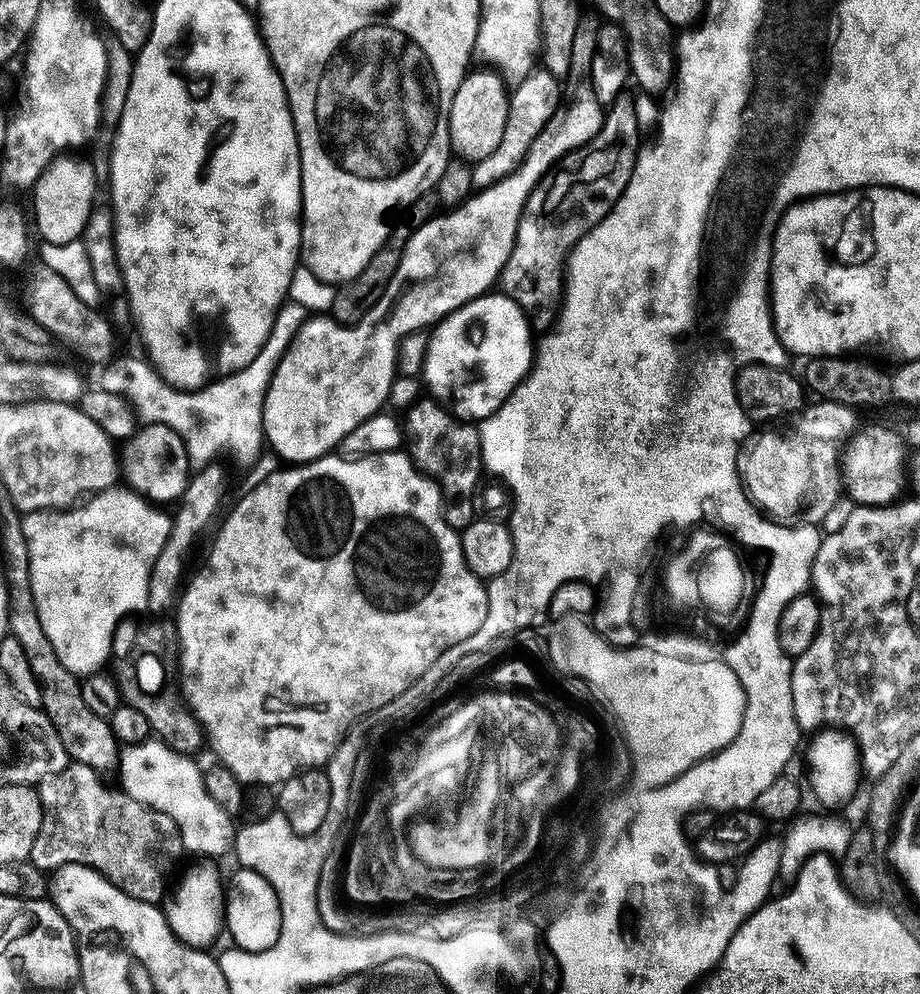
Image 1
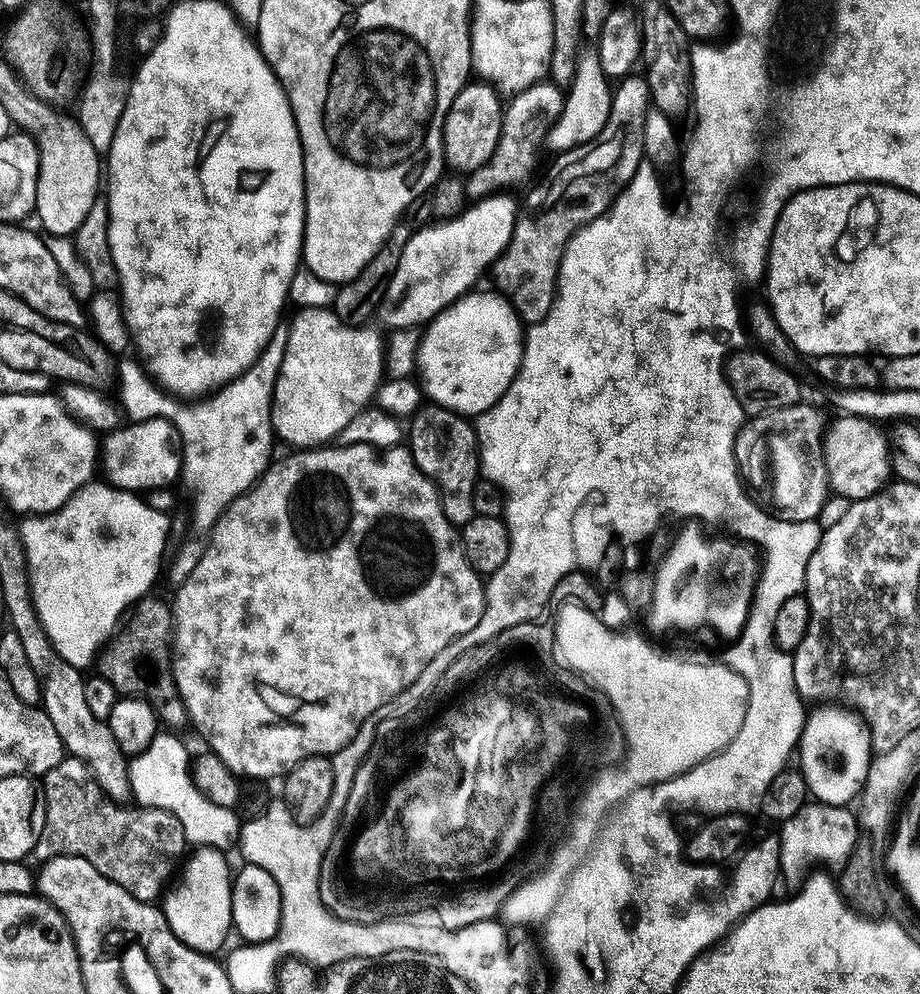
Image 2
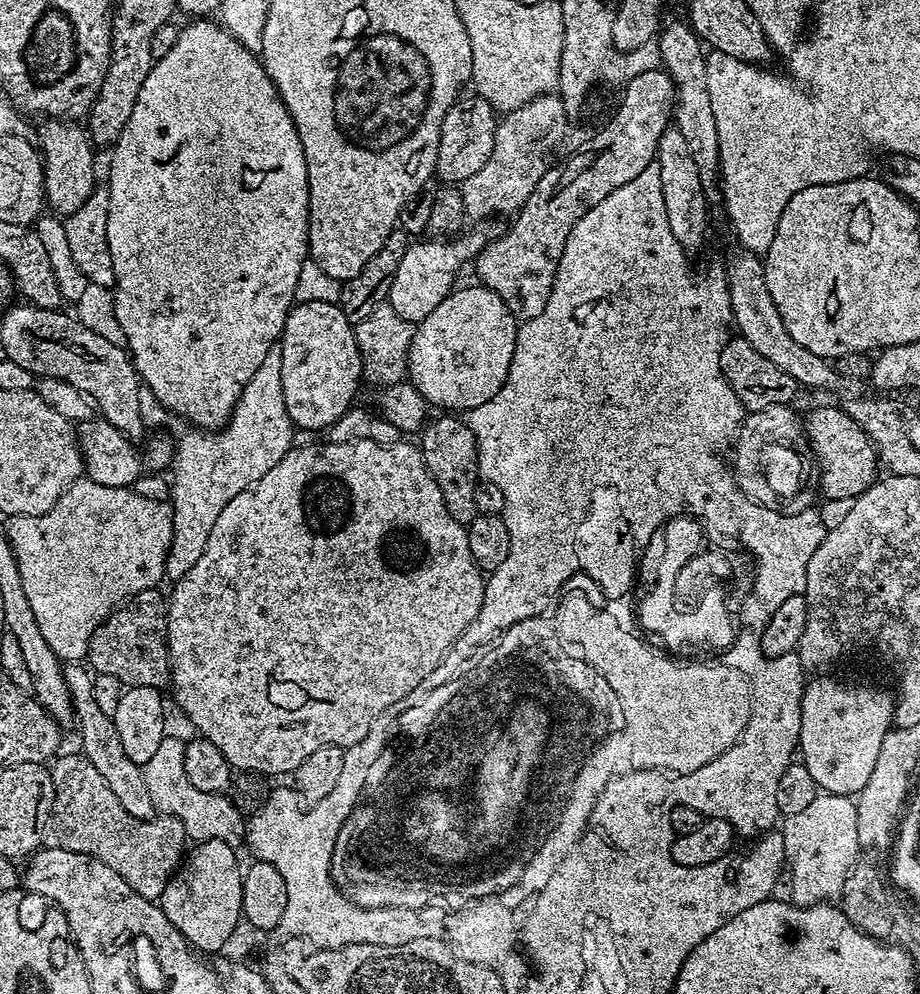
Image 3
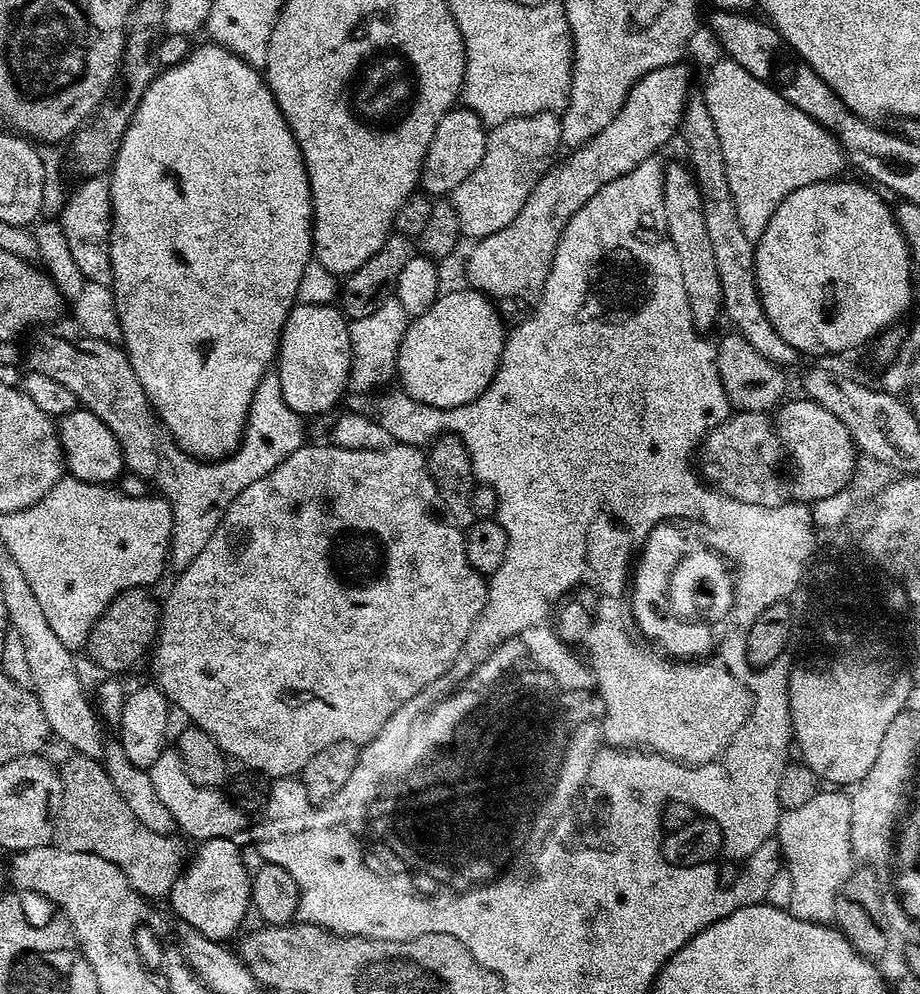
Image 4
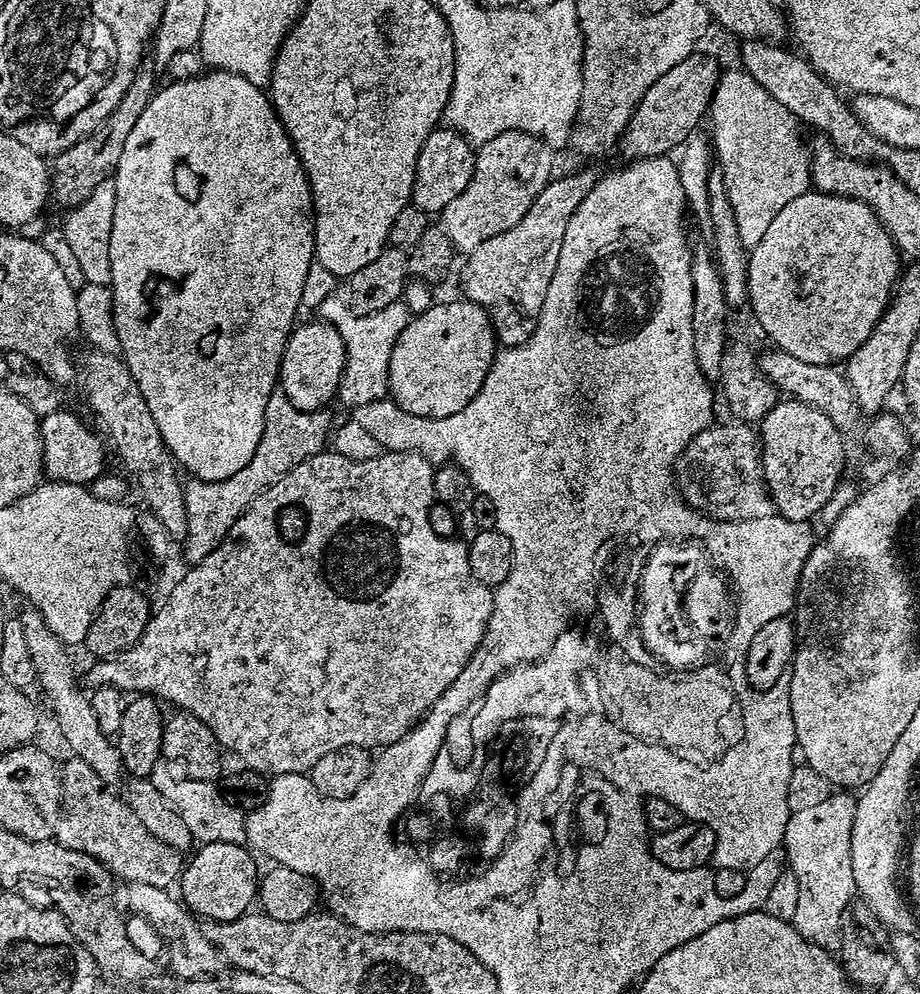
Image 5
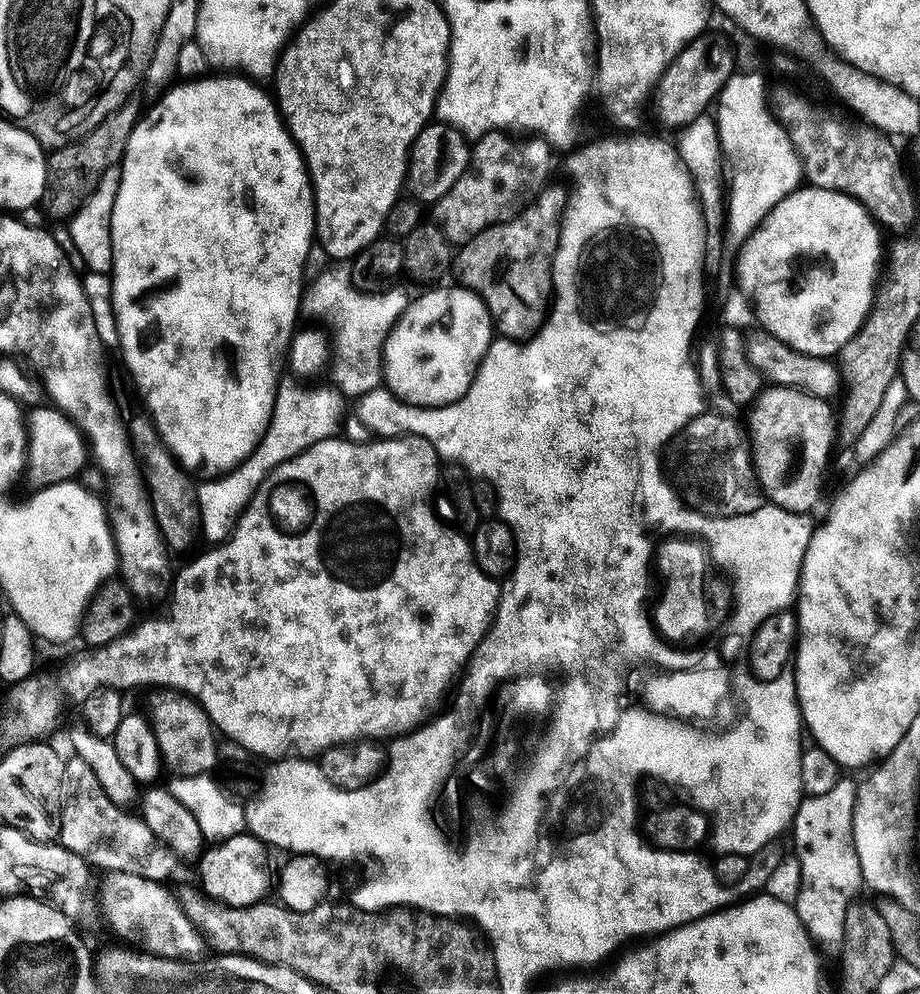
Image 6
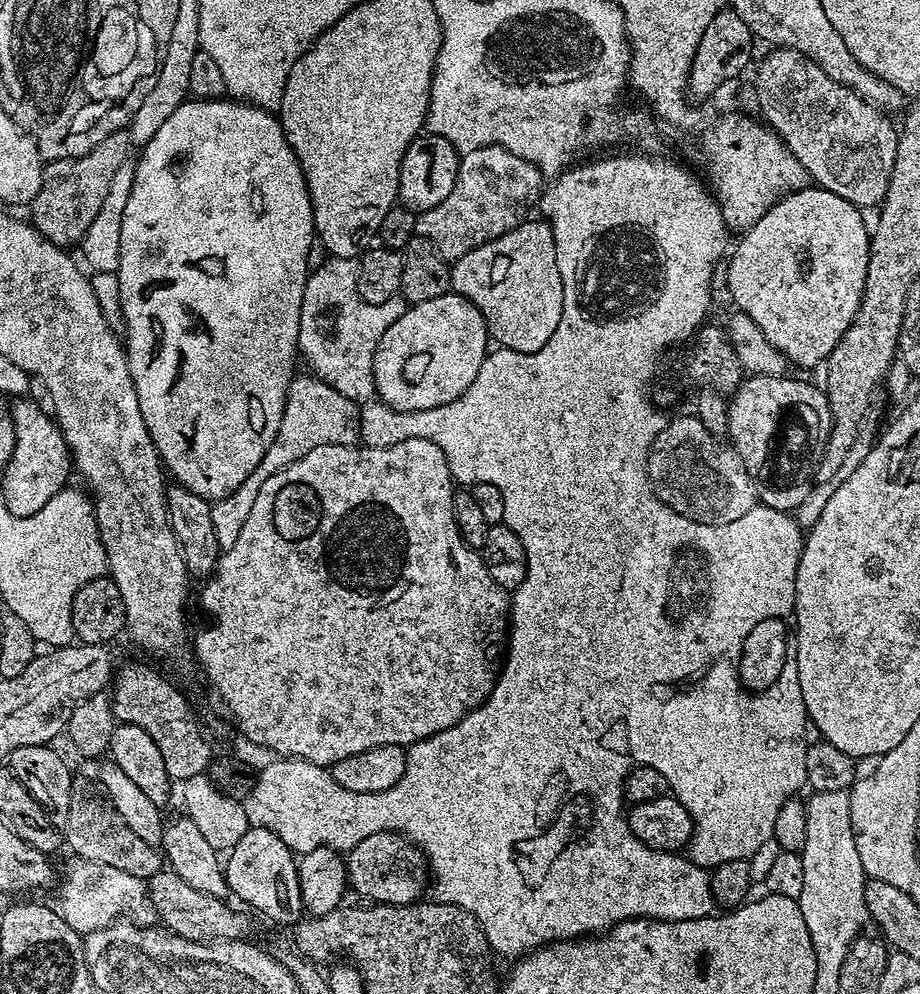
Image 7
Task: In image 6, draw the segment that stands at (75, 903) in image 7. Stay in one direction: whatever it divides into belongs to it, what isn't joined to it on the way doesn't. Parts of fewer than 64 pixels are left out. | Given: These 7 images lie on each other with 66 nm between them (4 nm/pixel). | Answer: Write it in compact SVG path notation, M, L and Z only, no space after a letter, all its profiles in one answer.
M110 872L103 877L100 884L100 912L108 919L108 924L120 936L140 936L139 947L156 956L166 956L176 960L176 952L182 953L184 958L192 958L203 953L206 941L202 936L196 940L199 930L192 932L195 927L182 910L179 899L172 896L164 889L165 885L158 880L138 878L138 874L126 874L125 872Z

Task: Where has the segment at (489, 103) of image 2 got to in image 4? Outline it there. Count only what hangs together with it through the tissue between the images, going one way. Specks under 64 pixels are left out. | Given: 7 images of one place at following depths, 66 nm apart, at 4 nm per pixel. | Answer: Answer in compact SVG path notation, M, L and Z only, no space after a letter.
M453 106L438 122L438 126L434 130L434 138L430 138L430 146L426 150L426 158L422 162L419 187L429 197L447 197L455 188L462 186L462 182L466 182L466 178L470 178L472 171L482 162L482 158L486 154L487 141L486 125L484 121L478 118L478 114L474 114L470 109L463 106Z

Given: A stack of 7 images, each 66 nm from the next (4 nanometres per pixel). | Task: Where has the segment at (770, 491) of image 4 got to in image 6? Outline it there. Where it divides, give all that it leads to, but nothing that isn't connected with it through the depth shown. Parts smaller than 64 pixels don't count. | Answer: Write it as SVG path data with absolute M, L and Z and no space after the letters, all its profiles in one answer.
M712 410L701 412L673 436L666 445L662 468L668 483L689 508L700 504L700 512L706 510L706 516L718 518L750 514L766 503L766 497L754 479L748 437L730 417L716 414Z

